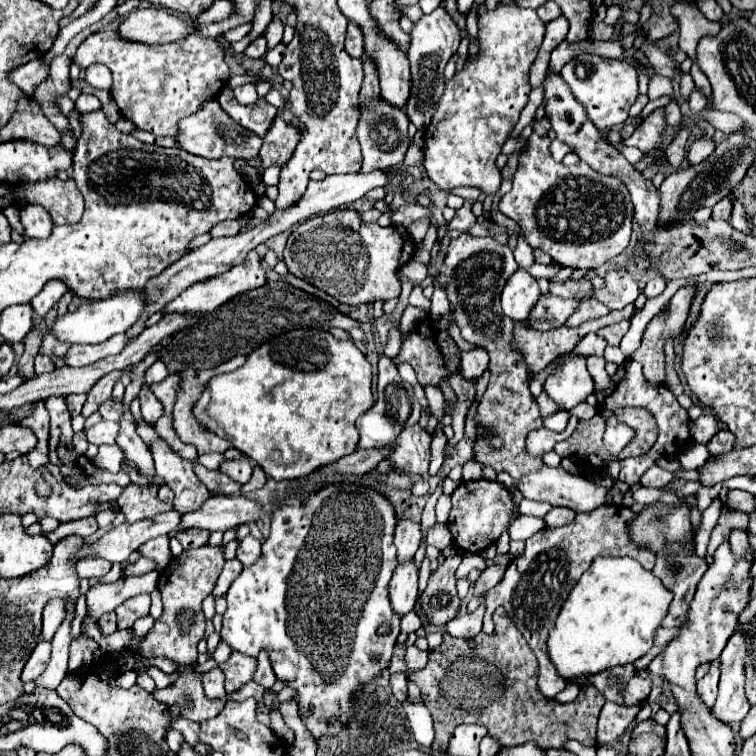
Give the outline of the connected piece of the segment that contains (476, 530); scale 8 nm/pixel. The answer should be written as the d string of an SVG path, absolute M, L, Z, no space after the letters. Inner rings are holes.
M475 480L475 482L463 482L453 492L453 510L449 516L449 530L453 534L453 542L461 552L481 552L489 544L497 542L497 538L503 534L511 520L511 494L509 490L499 482L489 480Z

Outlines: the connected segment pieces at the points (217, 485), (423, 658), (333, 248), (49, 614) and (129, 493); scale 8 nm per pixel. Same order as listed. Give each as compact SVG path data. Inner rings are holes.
M193 462L193 470L195 470L195 474L199 476L199 480L201 480L209 490L213 490L213 492L217 492L217 494L235 496L235 494L239 494L239 490L241 490L241 484L231 482L231 478L227 478L227 476L225 476L223 472L219 472L219 470L211 472L211 470L203 468L203 466L197 464L197 462Z
M407 646L405 662L407 662L407 668L409 668L409 670L417 672L417 670L421 670L421 668L427 664L427 652L419 650L417 646Z
M337 208L299 224L287 240L283 262L293 276L307 280L341 304L357 306L399 298L397 272L411 260L413 252L415 242L403 226L381 228L379 224L365 224L355 210Z
M53 598L45 604L43 610L43 640L51 640L53 632L57 630L57 624L65 618L65 600Z
M129 484L117 502L119 502L119 508L125 514L127 522L153 518L155 514L169 510L167 502L161 502L157 498L157 492L151 492L151 488L143 488L137 484Z

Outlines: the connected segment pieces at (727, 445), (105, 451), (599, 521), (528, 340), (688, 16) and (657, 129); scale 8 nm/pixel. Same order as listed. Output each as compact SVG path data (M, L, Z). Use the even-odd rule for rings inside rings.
M721 430L709 444L707 444L707 450L709 454L725 454L725 452L731 452L735 446L735 436L729 432L729 430Z
M117 444L99 446L98 454L92 459L96 466L111 473L120 471L120 465L124 458L123 451Z
M603 506L595 514L577 514L575 522L563 528L543 528L525 542L525 552L513 558L503 574L503 580L487 592L487 612L483 618L483 632L491 634L491 614L495 608L503 606L511 620L525 636L527 644L539 660L539 690L543 696L553 698L565 688L565 680L555 674L555 666L547 658L547 634L555 624L555 614L559 606L567 600L571 588L581 578L581 574L591 566L595 556L629 556L637 560L645 570L655 566L655 554L651 548L637 546L629 538L629 522L637 514L627 506Z
M629 304L629 306L625 306L623 310L615 310L615 312L609 312L607 316L603 316L603 318L597 318L597 320L591 320L591 322L583 322L583 324L577 326L577 328L561 326L559 330L551 330L551 332L547 332L547 334L535 334L533 330L527 330L527 328L519 322L519 326L517 326L517 332L519 332L519 334L513 336L513 340L511 340L511 348L517 350L517 352L521 352L521 354L523 354L523 360L525 360L525 364L527 364L527 370L529 370L531 374L537 374L537 372L545 370L555 358L559 358L559 356L571 352L571 350L577 346L577 342L579 342L585 334L589 334L589 332L597 332L597 330L603 328L603 326L609 326L609 324L621 322L623 318L631 318L633 314L635 314L635 308L633 308L633 304Z
M675 4L671 8L673 16L679 20L679 48L691 58L695 60L695 48L699 44L701 38L705 36L713 36L721 30L719 22L709 22L695 4Z
M655 110L651 116L645 118L645 122L629 138L623 138L621 143L625 146L639 148L641 152L647 152L647 150L651 150L653 146L659 144L663 126L665 126L663 110ZM637 142L641 142L641 144L637 146Z

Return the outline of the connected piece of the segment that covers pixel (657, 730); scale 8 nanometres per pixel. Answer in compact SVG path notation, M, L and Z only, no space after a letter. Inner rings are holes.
M645 720L645 722L637 724L637 728L633 730L633 738L639 736L639 734L643 734L643 732L653 732L653 734L657 734L657 736L661 736L661 738L666 737L666 728L659 726L659 724L653 722L653 720Z

